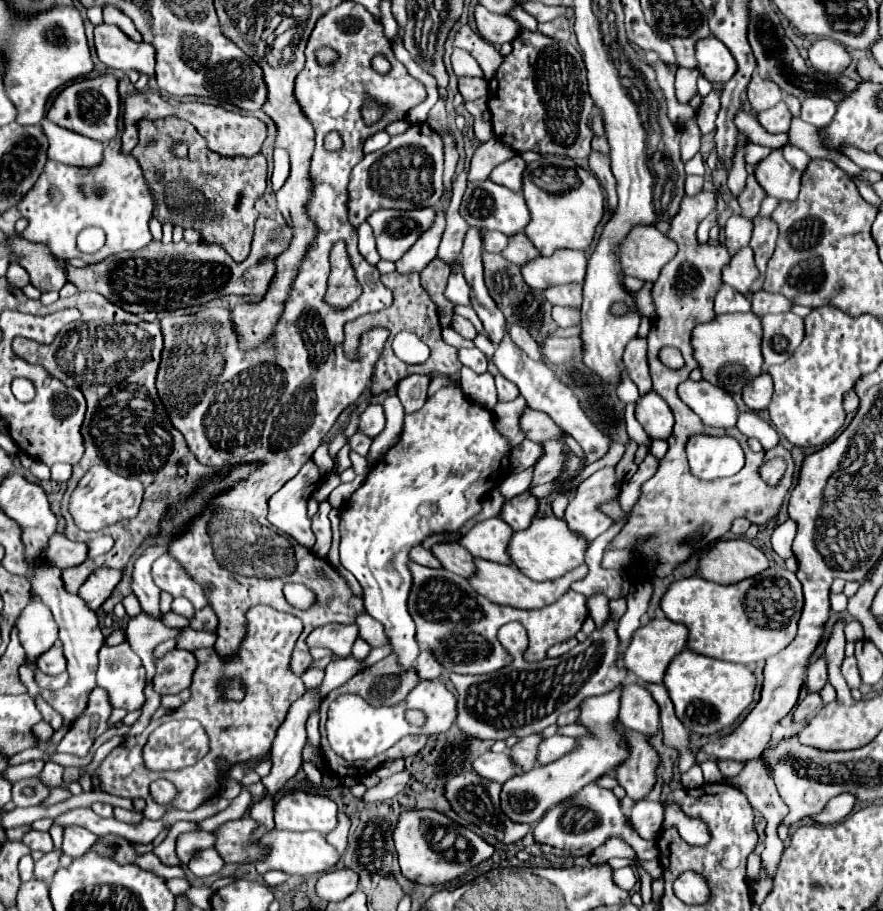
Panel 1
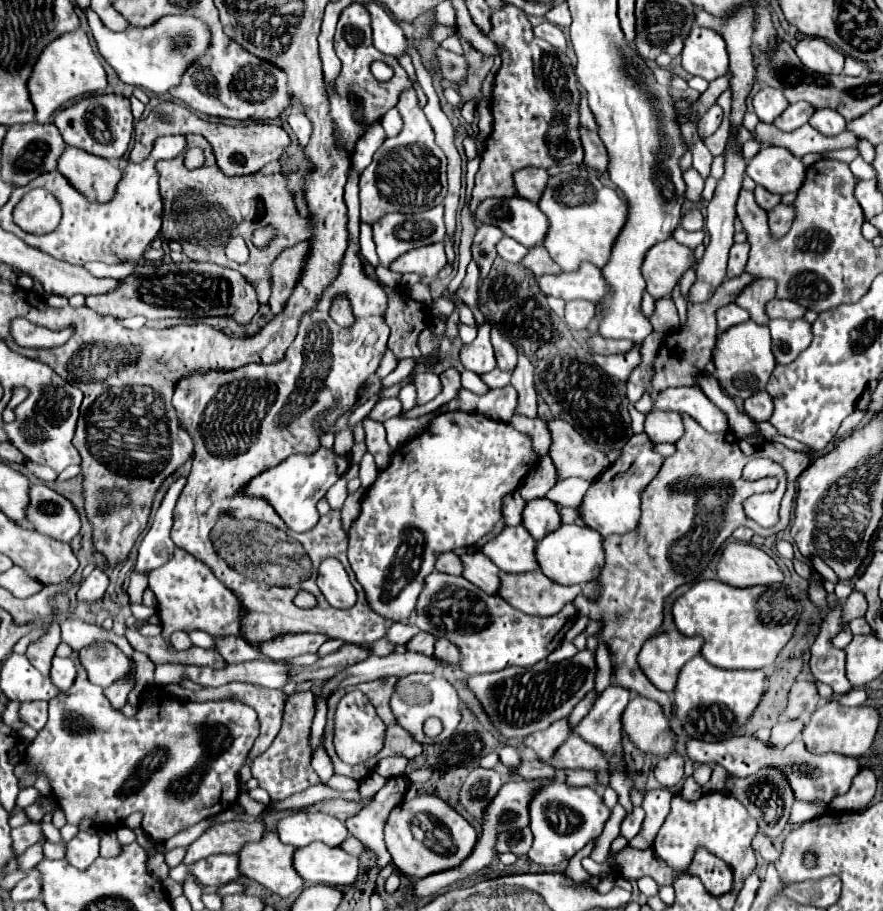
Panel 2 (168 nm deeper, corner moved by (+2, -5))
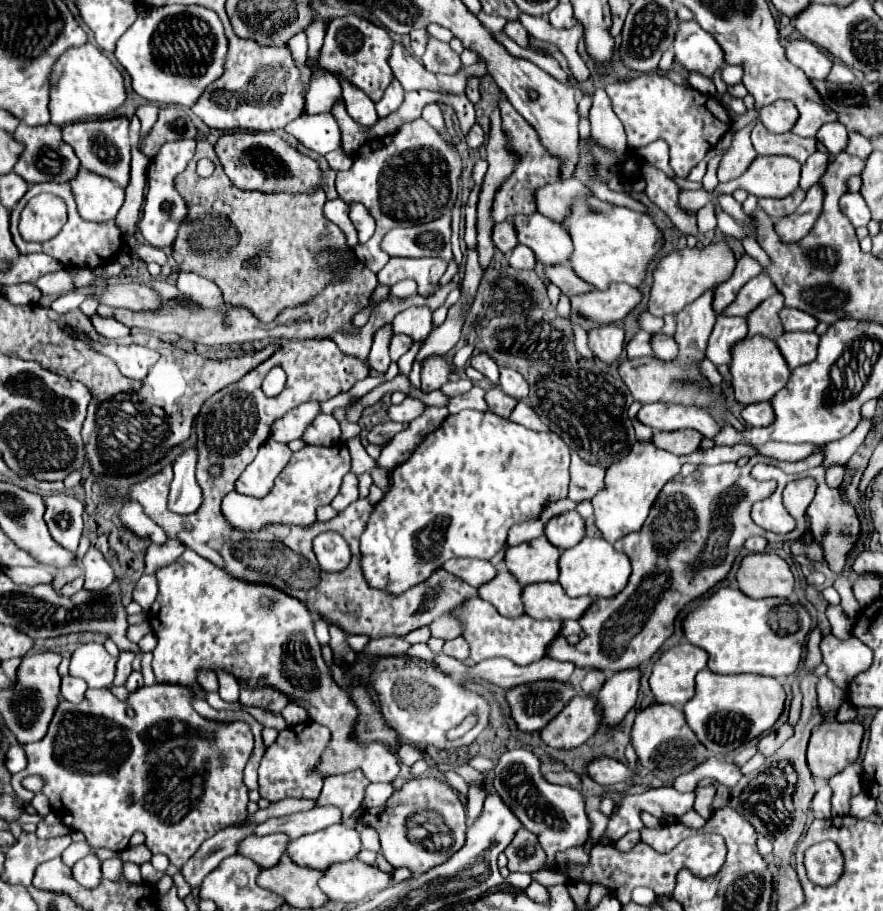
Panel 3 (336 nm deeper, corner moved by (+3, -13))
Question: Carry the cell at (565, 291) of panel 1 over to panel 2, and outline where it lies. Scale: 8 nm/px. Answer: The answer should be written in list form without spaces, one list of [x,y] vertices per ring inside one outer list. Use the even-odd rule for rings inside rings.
[[[571,300],[565,304],[565,322],[573,330],[583,330],[595,318],[595,304],[585,300]]]

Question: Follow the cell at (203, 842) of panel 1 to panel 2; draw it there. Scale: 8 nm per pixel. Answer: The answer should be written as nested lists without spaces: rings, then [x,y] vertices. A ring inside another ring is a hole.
[[[243,820],[215,822],[209,830],[205,830],[185,854],[185,864],[193,864],[201,858],[209,858],[213,854],[235,854],[245,842],[255,842],[265,832],[265,826],[257,820],[253,824]]]

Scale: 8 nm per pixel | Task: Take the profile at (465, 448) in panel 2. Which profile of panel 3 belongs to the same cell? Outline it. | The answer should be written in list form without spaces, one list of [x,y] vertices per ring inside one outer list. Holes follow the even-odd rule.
[[[462,410],[460,414],[450,414],[442,426],[438,430],[434,430],[432,434],[428,434],[424,438],[424,442],[420,442],[420,446],[412,452],[412,456],[394,468],[392,472],[392,486],[390,492],[384,494],[384,498],[374,506],[374,512],[368,520],[366,532],[360,538],[360,550],[362,550],[362,570],[366,576],[366,582],[372,588],[378,590],[388,590],[392,594],[402,594],[404,590],[416,586],[416,582],[424,582],[424,578],[428,578],[428,574],[432,574],[432,570],[440,568],[448,558],[456,558],[456,556],[472,556],[472,558],[486,558],[490,560],[492,556],[496,556],[504,546],[506,546],[506,536],[508,530],[514,524],[520,522],[530,522],[530,520],[538,520],[542,510],[548,504],[554,504],[558,500],[564,500],[568,494],[568,464],[570,464],[570,448],[568,444],[554,432],[536,432],[530,430],[526,426],[520,426],[516,422],[510,422],[508,418],[502,418],[494,412],[478,412],[478,410]]]

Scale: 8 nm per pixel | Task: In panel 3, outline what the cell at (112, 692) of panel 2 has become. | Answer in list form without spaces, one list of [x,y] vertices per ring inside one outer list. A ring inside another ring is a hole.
[[[120,652],[120,658],[118,658],[118,662],[116,662],[116,678],[114,678],[114,684],[116,686],[124,686],[124,682],[126,682],[126,678],[130,676],[130,672],[132,672],[132,660],[136,658],[136,654],[134,652]]]

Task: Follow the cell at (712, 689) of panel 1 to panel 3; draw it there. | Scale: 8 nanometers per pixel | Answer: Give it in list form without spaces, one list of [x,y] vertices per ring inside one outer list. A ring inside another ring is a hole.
[[[704,668],[696,676],[696,694],[684,706],[684,714],[688,718],[688,726],[692,726],[708,750],[728,754],[768,732],[784,712],[784,702],[786,692],[776,678],[760,674],[722,676]]]

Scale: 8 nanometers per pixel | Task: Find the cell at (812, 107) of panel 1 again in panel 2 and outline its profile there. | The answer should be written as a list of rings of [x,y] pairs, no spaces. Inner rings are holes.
[[[821,108],[821,110],[815,110],[809,124],[819,130],[821,134],[825,136],[837,136],[845,130],[845,118],[841,118],[841,114],[837,114],[835,110],[831,108]]]

